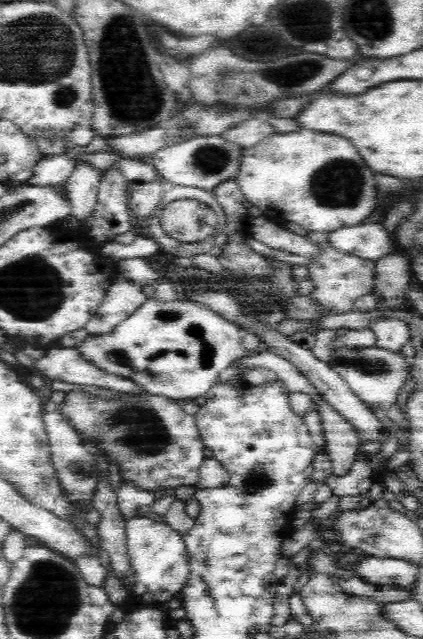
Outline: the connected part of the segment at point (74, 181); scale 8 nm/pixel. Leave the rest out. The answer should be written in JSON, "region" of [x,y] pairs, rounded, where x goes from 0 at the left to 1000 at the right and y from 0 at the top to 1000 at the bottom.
{"region":[[[206,252],[189,254],[156,285],[156,296],[173,319],[170,340],[199,349],[227,326],[239,268]]]}

